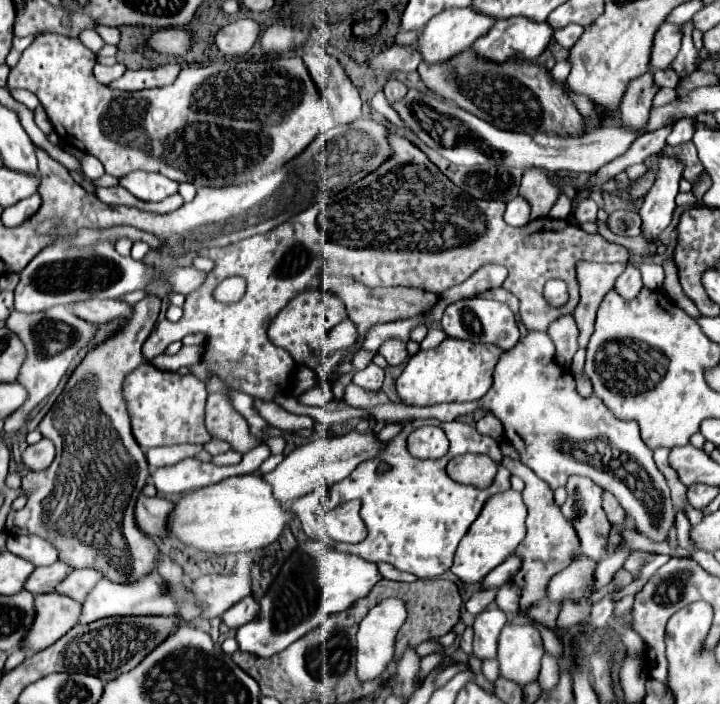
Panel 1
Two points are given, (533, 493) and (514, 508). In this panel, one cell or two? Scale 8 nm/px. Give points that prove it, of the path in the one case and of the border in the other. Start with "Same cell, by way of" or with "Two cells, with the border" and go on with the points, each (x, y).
Two cells, with the border (514, 555), (520, 542), (524, 540), (527, 534), (525, 525), (527, 506), (524, 504), (521, 493)

